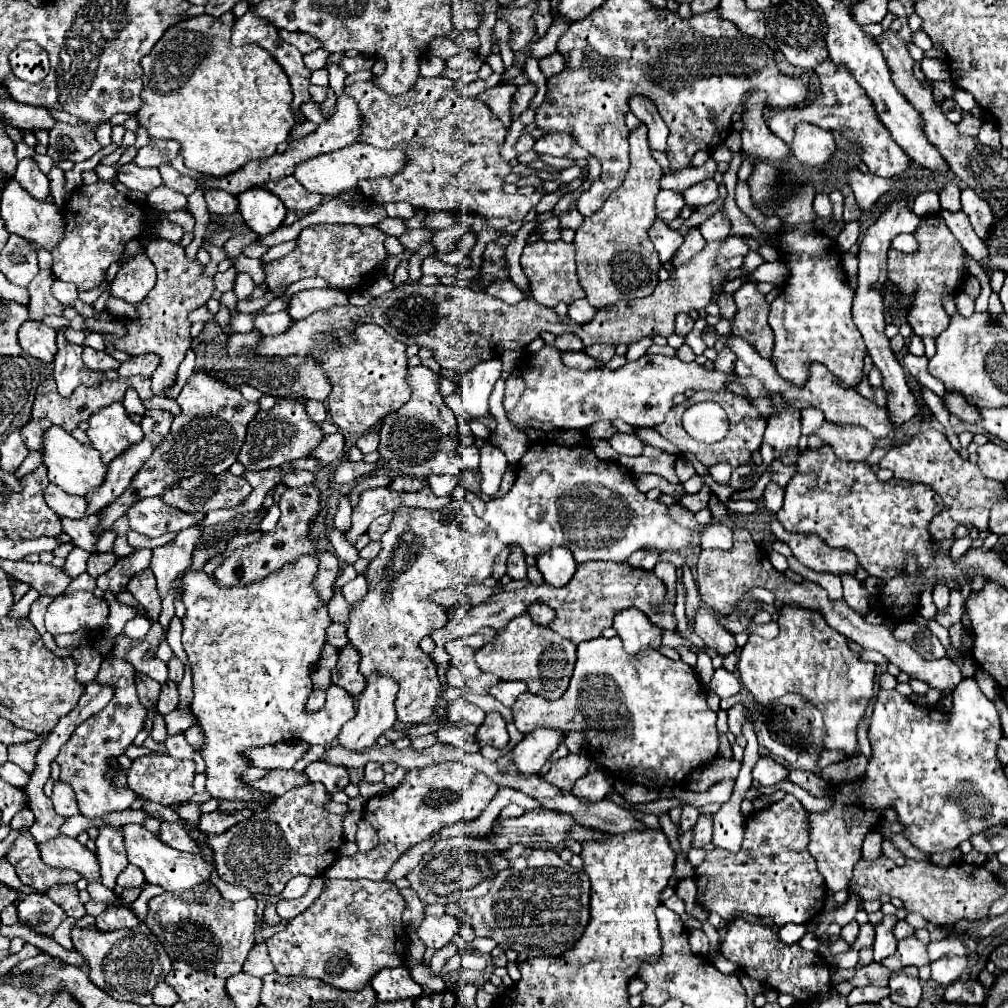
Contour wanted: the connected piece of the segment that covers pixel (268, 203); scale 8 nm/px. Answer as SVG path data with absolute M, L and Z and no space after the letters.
M251 188L237 196L245 224L259 236L267 236L283 226L287 216L285 204L265 188Z

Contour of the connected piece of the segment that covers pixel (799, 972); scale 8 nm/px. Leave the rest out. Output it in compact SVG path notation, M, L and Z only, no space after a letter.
M733 920L723 938L721 954L763 986L773 988L779 994L793 994L799 1002L805 1002L813 996L825 996L831 988L829 968L823 966L819 954L803 950L799 944L785 946L777 934L763 924Z

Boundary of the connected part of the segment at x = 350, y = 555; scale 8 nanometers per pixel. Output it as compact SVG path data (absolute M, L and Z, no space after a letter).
M331 528L329 540L331 540L333 548L335 548L335 554L337 554L345 564L355 564L355 562L357 562L359 554L357 554L355 546L349 544L349 540L347 540L347 538L337 530L337 528Z

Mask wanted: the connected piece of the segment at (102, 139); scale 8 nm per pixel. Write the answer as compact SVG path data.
M103 122L97 128L97 140L99 140L101 148L107 148L111 144L111 128L113 128L113 124L107 124L107 122Z

